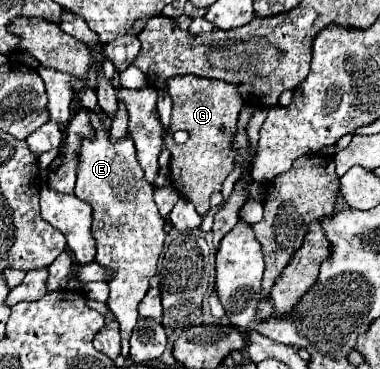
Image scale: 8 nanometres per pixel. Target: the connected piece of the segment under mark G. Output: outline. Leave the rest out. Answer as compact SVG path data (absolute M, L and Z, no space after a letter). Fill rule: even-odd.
M194 74L170 78L168 92L172 96L172 118L164 142L172 154L170 180L172 186L176 186L176 190L194 204L196 212L204 216L210 208L208 204L210 194L220 192L226 176L232 172L234 154L232 154L230 138L232 138L232 130L236 128L236 120L244 102L236 86L224 80L200 78ZM176 130L186 130L190 138L184 144L176 144L172 138Z

